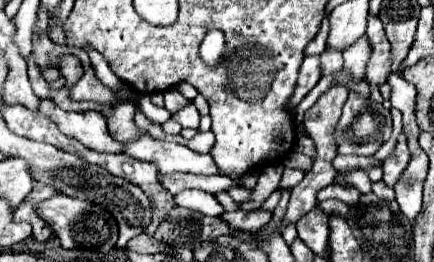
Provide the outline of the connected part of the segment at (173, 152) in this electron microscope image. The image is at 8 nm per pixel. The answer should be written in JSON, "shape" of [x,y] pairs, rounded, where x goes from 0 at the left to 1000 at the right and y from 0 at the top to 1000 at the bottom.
{"shape":[[[329,519],[320,542],[293,550],[288,588],[316,611],[362,626],[366,664],[399,664],[399,656],[505,664],[486,588],[454,588],[431,557],[385,534],[353,534],[343,519]]]}

